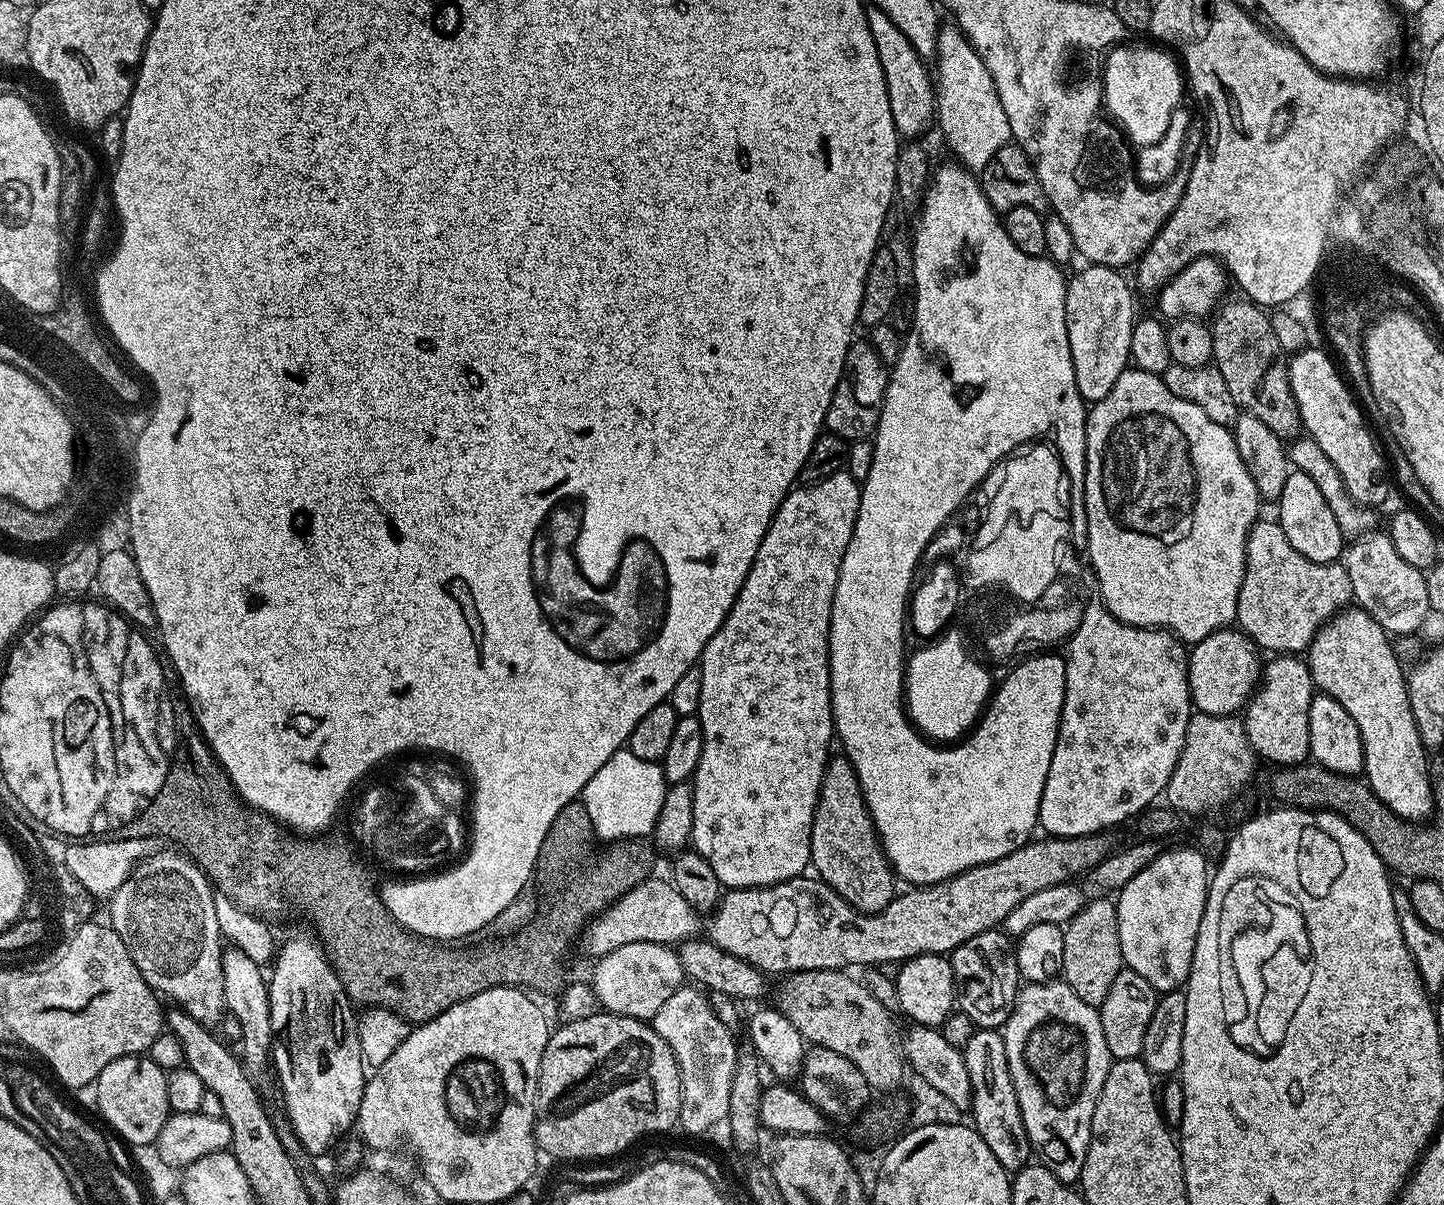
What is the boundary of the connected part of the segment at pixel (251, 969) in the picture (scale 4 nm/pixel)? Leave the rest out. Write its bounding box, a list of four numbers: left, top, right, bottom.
[221,946,273,1073]

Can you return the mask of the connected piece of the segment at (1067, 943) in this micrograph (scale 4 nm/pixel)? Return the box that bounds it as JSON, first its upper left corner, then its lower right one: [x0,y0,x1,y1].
[1062,898,1125,1009]

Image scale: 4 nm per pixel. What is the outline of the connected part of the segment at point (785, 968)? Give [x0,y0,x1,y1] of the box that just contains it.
[707,831,1114,974]

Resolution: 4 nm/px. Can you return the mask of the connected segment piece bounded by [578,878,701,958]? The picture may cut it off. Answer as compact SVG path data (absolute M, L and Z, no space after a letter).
M667 879L643 880L634 890L622 894L613 904L588 921L578 944L581 944L592 958L610 954L616 947L627 943L660 943L669 946L679 945L685 940L693 939L700 928L701 917L692 908L689 901L682 898L674 884Z

